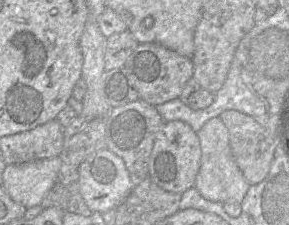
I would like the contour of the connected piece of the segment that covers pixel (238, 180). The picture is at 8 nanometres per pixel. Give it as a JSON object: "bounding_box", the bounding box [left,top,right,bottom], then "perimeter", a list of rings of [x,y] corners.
{"bounding_box":[194,117,250,203],"perimeter":[[[218,117],[207,121],[197,132],[201,147],[201,166],[194,187],[203,198],[221,203],[241,203],[250,184],[235,162],[229,144],[228,129]]]}

